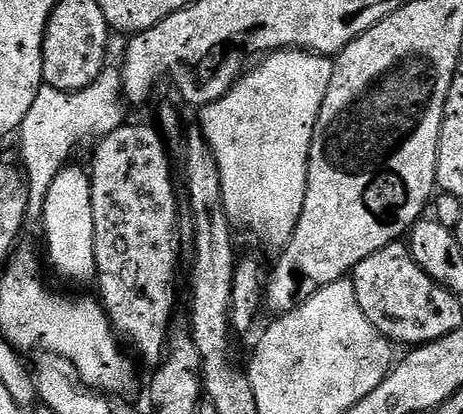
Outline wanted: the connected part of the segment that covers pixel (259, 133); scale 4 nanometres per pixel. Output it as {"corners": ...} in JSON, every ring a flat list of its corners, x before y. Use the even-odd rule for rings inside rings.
{"corners":[[299,48,274,50,271,54,261,57,259,61,249,69,248,73,243,74,241,78,228,89,226,96,214,100,199,111,199,127,203,130,204,138,207,139,218,160,220,175,222,176,224,203,226,204,226,212,229,218,232,219,237,227,245,226,246,229,252,230,257,226,257,228,264,233,265,240,273,242,276,248,283,247,285,243,287,243,294,232,294,228,298,224,298,220,302,216,302,208,304,207,304,201,306,200,306,194,308,192,308,161,310,160,312,152,312,137,314,136,318,118,322,112,323,101,326,100,326,94,330,88,333,65,334,62,331,57,322,54,314,54,311,50,301,50]]}

